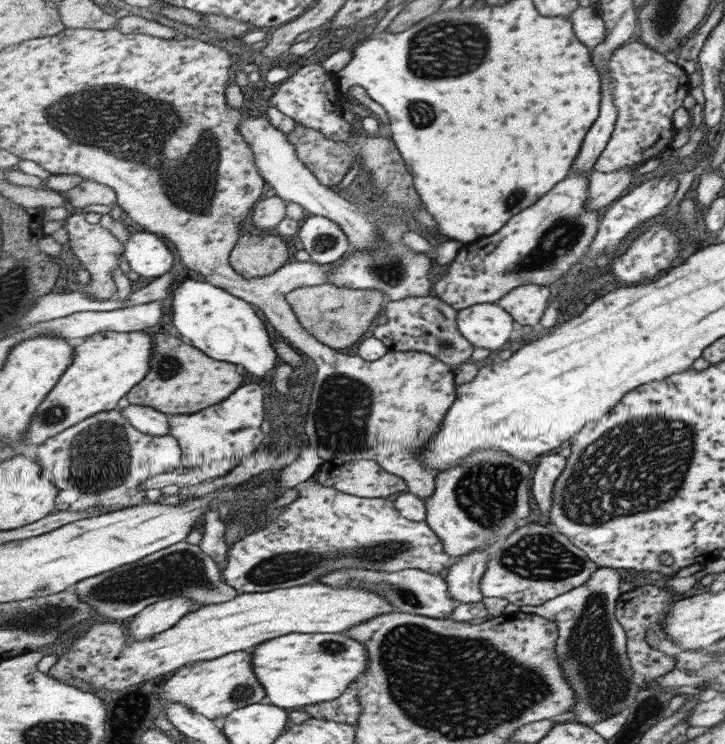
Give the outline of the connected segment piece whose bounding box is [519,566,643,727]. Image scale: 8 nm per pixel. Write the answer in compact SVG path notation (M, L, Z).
M598 567L591 581L579 589L563 594L558 598L545 602L542 606L521 606L519 613L535 614L556 623L559 629L557 642L557 658L561 665L564 677L576 692L576 703L571 713L575 715L574 722L593 727L597 723L619 715L623 710L632 711L637 695L642 691L643 678L641 673L635 674L634 666L628 655L626 630L616 617L616 607L622 597L621 574L614 568Z

